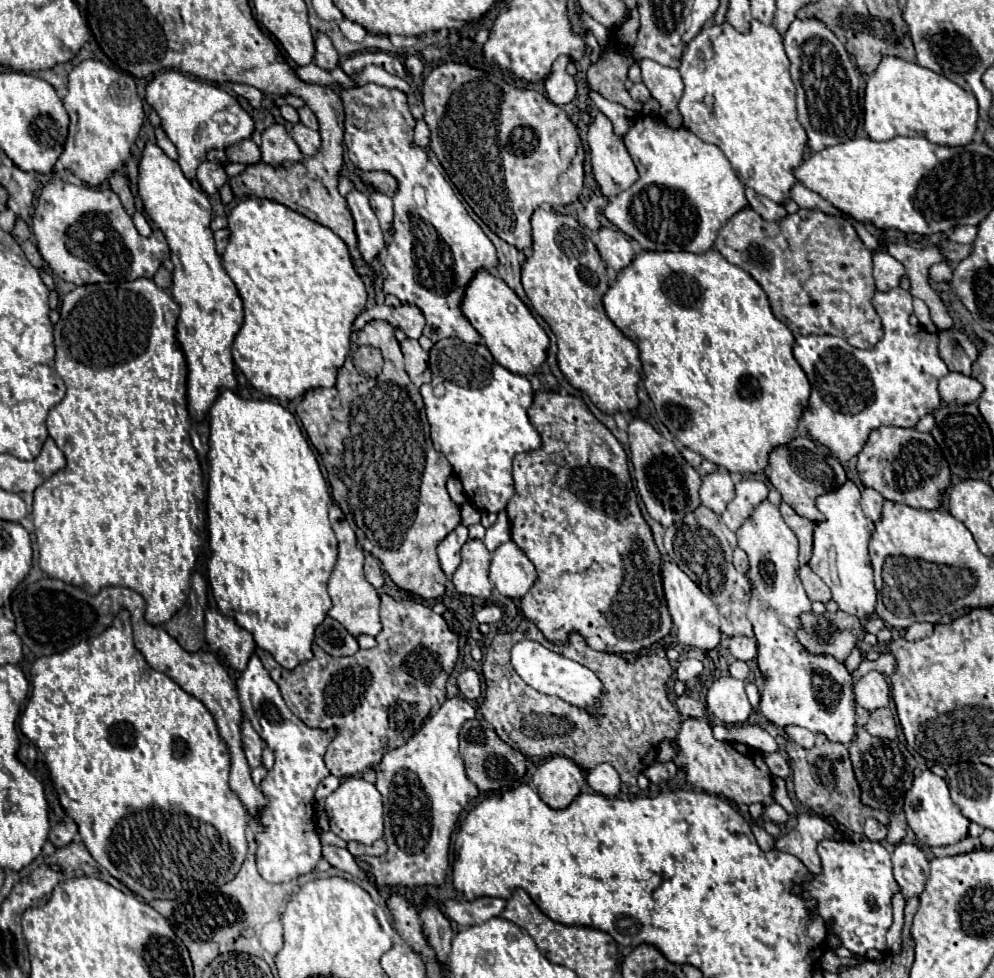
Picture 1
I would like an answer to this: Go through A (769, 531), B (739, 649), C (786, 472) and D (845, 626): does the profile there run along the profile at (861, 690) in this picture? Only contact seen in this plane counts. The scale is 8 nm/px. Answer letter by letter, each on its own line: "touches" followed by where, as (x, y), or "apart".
A: touches (854, 694)
B: apart
C: apart
D: apart

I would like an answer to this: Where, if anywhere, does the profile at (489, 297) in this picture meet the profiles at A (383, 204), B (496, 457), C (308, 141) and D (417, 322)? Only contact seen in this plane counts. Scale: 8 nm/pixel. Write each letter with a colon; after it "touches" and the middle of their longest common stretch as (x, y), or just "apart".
A: apart
B: touches (499, 363)
C: apart
D: apart

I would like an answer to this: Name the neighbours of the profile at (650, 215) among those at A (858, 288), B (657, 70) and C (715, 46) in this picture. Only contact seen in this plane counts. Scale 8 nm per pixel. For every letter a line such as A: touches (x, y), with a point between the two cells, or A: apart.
A: touches (726, 223)
B: touches (667, 123)
C: touches (719, 149)

